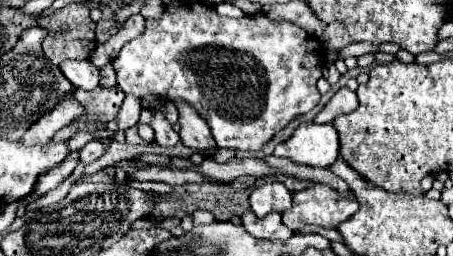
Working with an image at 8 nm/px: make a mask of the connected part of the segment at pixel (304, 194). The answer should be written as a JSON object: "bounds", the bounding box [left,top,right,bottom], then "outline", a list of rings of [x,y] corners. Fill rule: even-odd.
{"bounds":[282,184,358,232],"outline":[[[322,184],[294,192],[292,200],[292,208],[282,212],[282,222],[294,232],[304,224],[336,228],[358,210],[358,200],[346,200],[346,196],[340,196],[340,192]]]}

